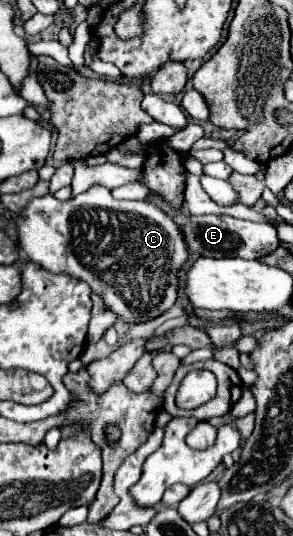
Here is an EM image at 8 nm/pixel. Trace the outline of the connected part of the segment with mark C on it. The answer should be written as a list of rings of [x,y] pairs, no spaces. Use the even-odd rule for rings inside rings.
[[[92,185],[64,203],[50,195],[32,199],[16,227],[30,261],[50,273],[86,281],[128,325],[156,319],[176,303],[178,271],[190,253],[178,223],[154,203],[114,199],[110,189]]]

